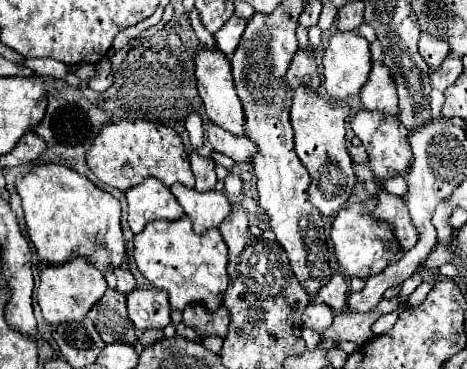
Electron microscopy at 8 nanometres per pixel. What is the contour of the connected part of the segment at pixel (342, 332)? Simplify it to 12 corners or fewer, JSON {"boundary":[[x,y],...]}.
{"boundary":[[381,299],[375,311],[343,311],[321,339],[367,343],[371,325],[397,309],[399,301]]}

